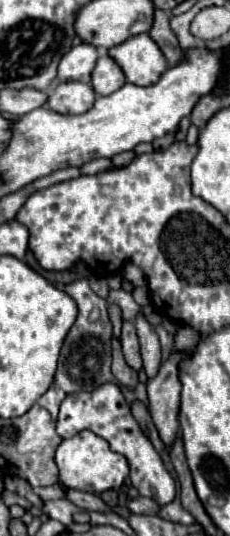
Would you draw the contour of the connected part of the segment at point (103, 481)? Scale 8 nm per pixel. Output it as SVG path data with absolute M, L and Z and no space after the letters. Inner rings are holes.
M83 430L77 436L63 440L55 452L55 462L59 468L59 482L65 488L75 488L83 492L101 494L111 488L121 488L125 478L129 476L129 464L123 454L111 450L109 442L91 430Z

